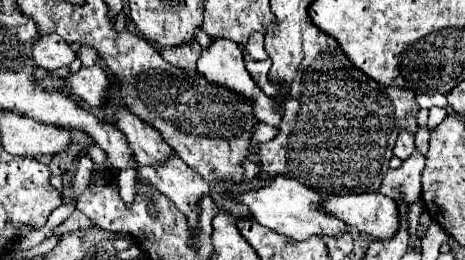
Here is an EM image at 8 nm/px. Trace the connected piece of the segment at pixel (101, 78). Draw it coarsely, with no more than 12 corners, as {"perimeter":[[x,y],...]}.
{"perimeter":[[100,65],[66,79],[74,99],[98,107],[106,101],[108,75]]}

